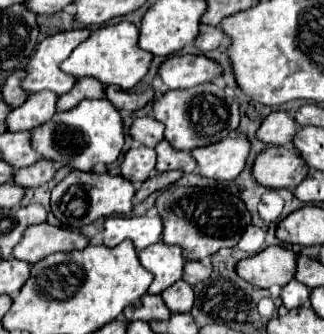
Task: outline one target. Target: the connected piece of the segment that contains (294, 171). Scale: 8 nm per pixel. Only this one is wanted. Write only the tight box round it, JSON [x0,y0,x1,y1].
[254,146,308,190]

